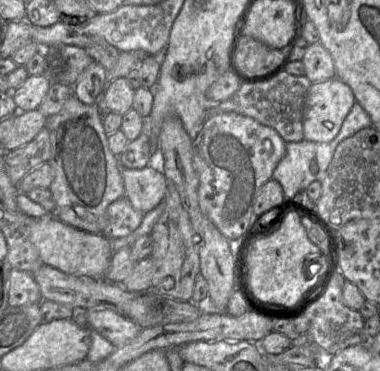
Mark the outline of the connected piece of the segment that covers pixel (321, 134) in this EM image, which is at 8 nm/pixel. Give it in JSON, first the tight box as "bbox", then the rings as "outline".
{"bbox":[304,77,355,141],"outline":[[[337,77],[312,83],[304,100],[304,139],[332,141],[355,102],[352,89]]]}

